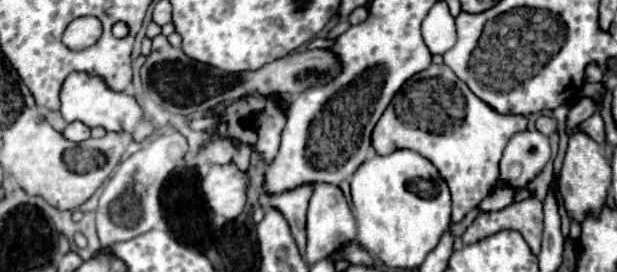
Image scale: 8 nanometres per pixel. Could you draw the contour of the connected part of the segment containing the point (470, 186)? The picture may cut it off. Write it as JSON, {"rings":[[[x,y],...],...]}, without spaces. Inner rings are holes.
{"rings":[[[431,64],[427,70],[409,78],[405,82],[405,96],[395,96],[383,112],[373,130],[373,148],[377,154],[409,148],[431,160],[451,190],[451,224],[457,224],[495,188],[503,150],[509,138],[523,130],[527,130],[525,116],[491,110],[449,66]]]}

